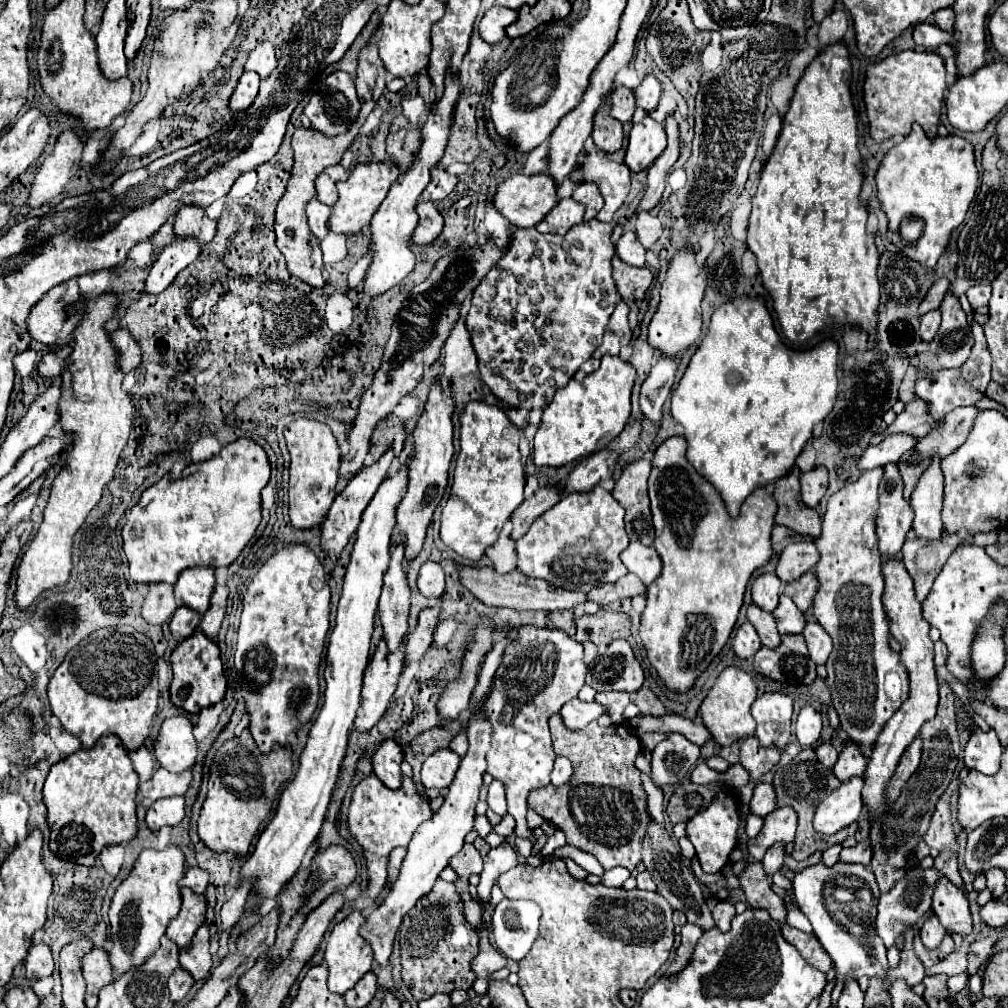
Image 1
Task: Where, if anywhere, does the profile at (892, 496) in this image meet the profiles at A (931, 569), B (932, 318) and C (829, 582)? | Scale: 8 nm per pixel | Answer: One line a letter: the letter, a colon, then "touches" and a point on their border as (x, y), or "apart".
A: touches (902, 545)
B: apart
C: touches (876, 515)

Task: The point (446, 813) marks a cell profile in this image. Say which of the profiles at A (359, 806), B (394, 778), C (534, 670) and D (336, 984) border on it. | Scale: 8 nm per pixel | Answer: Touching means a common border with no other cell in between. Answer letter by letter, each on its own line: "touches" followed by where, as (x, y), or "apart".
A: touches (416, 829)
B: apart
C: touches (490, 739)
D: touches (366, 940)

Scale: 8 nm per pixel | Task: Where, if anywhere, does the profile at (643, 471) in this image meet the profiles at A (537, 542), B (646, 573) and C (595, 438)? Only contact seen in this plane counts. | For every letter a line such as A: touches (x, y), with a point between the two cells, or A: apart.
A: touches (624, 514)
B: touches (641, 543)
C: apart

